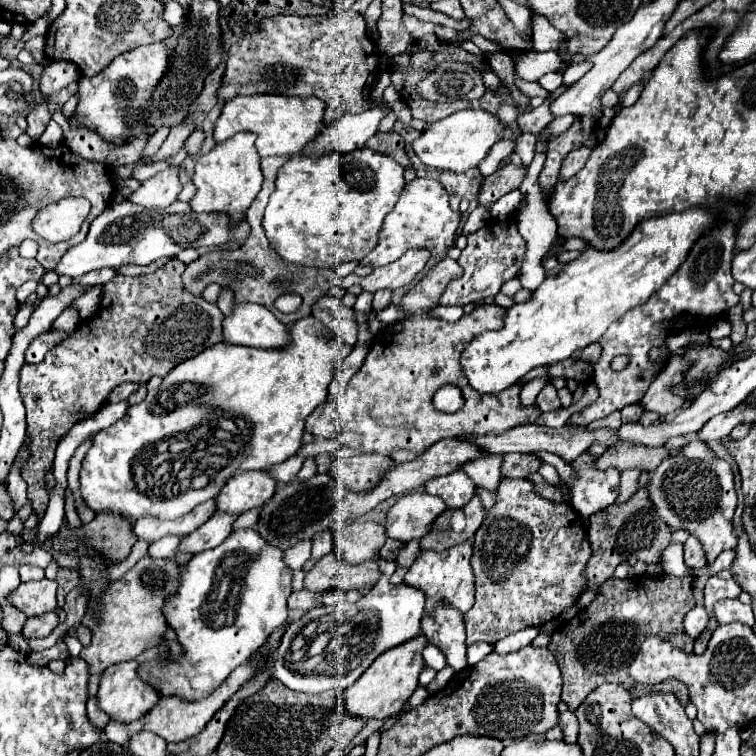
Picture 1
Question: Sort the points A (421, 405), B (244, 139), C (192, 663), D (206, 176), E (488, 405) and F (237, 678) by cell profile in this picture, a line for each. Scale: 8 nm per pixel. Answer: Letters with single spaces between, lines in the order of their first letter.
A E
B D
C
F

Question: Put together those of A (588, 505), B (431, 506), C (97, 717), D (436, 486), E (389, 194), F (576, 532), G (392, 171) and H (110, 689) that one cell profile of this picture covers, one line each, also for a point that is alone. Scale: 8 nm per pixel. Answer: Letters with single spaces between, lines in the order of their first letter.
A
B
C
D
E G
F
H

